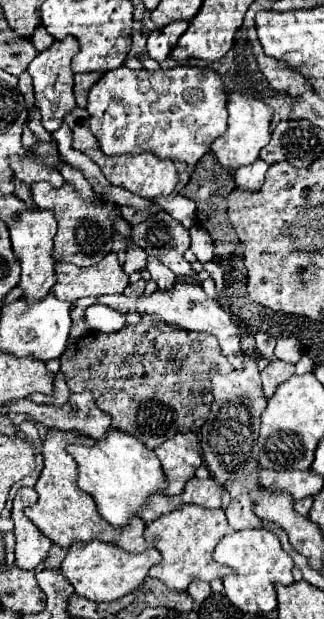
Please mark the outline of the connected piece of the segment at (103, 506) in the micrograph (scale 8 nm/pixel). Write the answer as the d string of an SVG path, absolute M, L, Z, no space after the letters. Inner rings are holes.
M110 429L108 437L94 447L73 444L66 450L72 457L80 457L76 459L80 463L78 487L94 497L100 515L112 527L126 527L134 517L140 517L142 507L154 493L166 489L166 477L156 453L128 433Z

